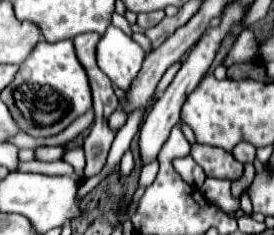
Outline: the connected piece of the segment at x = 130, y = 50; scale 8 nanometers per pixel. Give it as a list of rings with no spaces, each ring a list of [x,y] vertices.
[[[110,25],[96,45],[96,63],[110,77],[110,81],[126,91],[130,81],[138,75],[146,53],[122,29]]]

